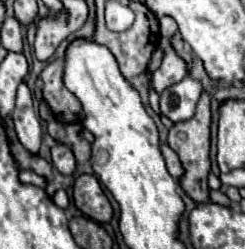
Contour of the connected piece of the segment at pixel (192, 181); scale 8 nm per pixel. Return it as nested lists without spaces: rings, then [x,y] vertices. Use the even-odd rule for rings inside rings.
[[[202,93],[196,113],[194,117],[190,117],[188,121],[180,121],[174,123],[170,133],[168,133],[168,145],[178,153],[180,163],[184,167],[184,175],[180,177],[180,187],[184,189],[184,193],[194,201],[194,203],[208,203],[210,201],[210,189],[208,189],[208,173],[211,170],[211,162],[208,159],[211,143],[211,110],[210,95]]]

